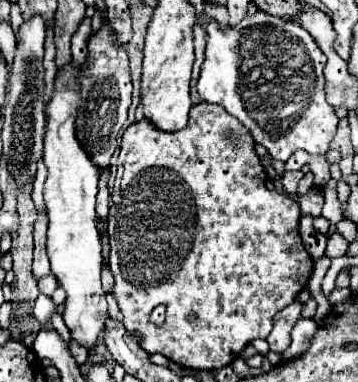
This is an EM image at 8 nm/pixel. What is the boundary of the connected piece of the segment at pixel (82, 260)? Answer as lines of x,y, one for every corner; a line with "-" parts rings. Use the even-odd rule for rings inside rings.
68,64
68,66
64,66
64,70
54,80
54,96
48,104
50,122
48,122
48,132
46,132
46,140
44,140
44,162
48,168
48,178
44,184
44,200
46,200
46,208
48,208
48,218
50,218
50,224
48,224
50,270
56,276
58,284
66,292
62,318
64,318
64,324
68,326
72,338
80,346
84,346
90,354
96,350
100,332
106,326
108,302
106,302
106,292
102,290
102,282
100,282
102,244
100,244
100,232
96,228
96,212
94,212
96,194
98,194
98,170
96,170
94,162
88,158
88,154
84,152
84,148
80,146
80,142
76,140
76,128
74,128
76,110
78,110
78,102
80,102
80,90
76,86
78,72
80,70
74,64

